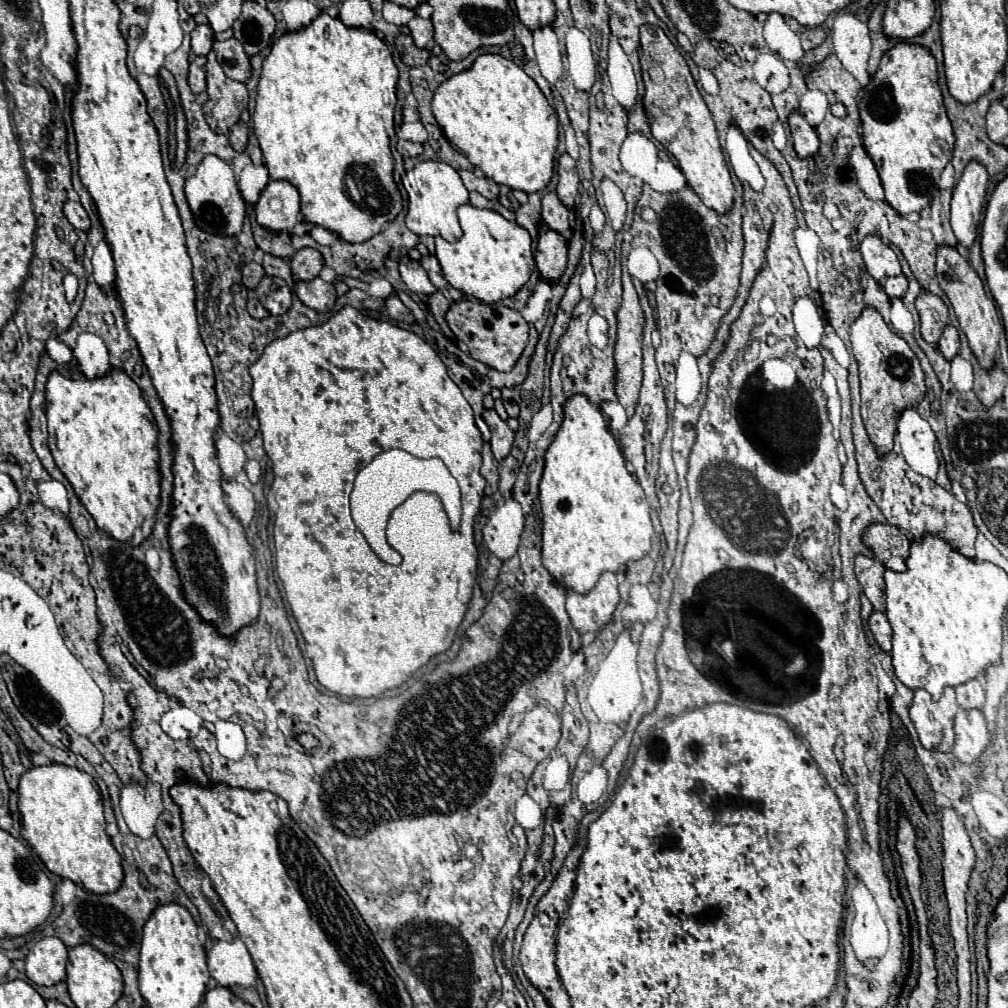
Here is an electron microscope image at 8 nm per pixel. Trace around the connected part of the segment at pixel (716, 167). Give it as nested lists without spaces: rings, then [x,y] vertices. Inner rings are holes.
[[[645,23],[639,31],[639,41],[639,61],[645,85],[643,107],[649,117],[651,135],[677,159],[687,185],[691,185],[701,201],[707,207],[725,213],[733,205],[733,181],[719,145],[711,111],[695,87],[689,65],[657,25]]]

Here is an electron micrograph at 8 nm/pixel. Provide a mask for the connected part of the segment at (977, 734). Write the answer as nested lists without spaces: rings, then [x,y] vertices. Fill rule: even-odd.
[[[959,709],[953,717],[955,729],[955,745],[951,753],[963,761],[973,763],[989,745],[987,721],[979,709]]]

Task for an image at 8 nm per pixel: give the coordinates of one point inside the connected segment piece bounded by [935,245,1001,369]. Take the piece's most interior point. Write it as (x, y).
(977, 315)

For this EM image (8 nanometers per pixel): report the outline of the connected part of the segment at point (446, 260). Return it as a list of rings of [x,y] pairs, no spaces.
[[[465,203],[457,209],[457,213],[463,237],[455,243],[435,237],[437,259],[443,269],[443,277],[461,293],[473,295],[483,303],[495,303],[499,299],[513,297],[529,281],[535,267],[529,233],[491,209],[479,209]]]

